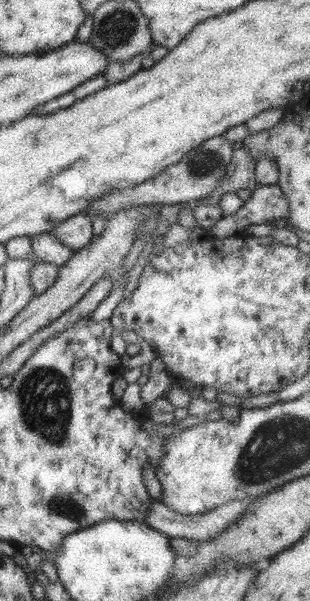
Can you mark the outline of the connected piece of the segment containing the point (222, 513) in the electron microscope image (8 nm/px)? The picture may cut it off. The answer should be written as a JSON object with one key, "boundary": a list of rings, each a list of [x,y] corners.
{"boundary":[[[260,496],[235,499],[209,513],[194,516],[174,512],[160,500],[153,500],[142,522],[151,529],[165,533],[167,537],[185,537],[197,542],[209,541],[227,529],[230,523],[241,518],[248,505],[254,504],[257,498]]]}

